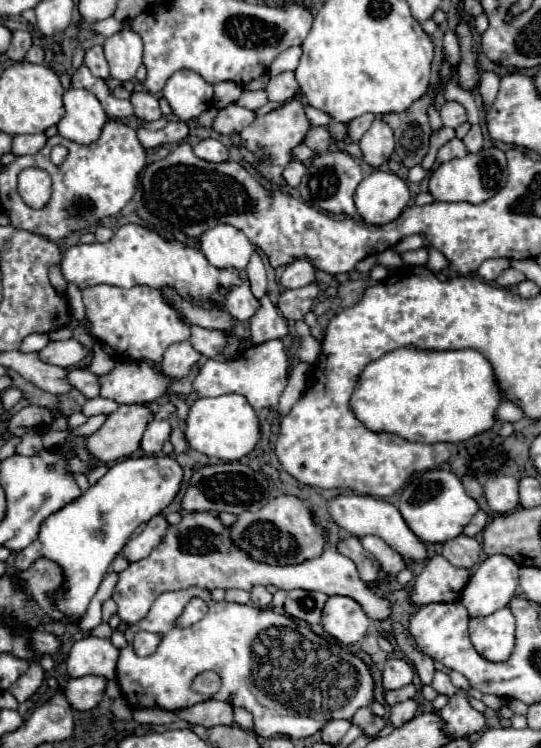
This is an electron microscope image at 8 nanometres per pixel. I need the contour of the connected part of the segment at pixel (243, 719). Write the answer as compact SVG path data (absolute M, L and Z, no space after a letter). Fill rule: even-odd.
M234 709L234 723L238 725L238 727L242 727L242 729L246 729L246 731L250 731L252 727L254 727L254 717L252 717L252 713L248 713L246 709Z

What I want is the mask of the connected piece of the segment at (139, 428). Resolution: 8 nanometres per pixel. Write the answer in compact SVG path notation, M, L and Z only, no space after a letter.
M120 405L118 411L108 415L106 423L88 437L88 453L106 465L134 455L140 449L140 439L150 417L146 405Z

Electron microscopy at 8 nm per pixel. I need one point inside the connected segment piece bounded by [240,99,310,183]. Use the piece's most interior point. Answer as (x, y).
(266, 144)

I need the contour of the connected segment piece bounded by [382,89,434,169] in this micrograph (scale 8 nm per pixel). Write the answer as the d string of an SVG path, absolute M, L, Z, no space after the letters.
M430 89L422 99L414 101L410 109L402 113L386 113L382 119L390 125L396 137L396 155L406 169L420 165L428 153L430 125L428 125L428 107L434 103L434 91Z

